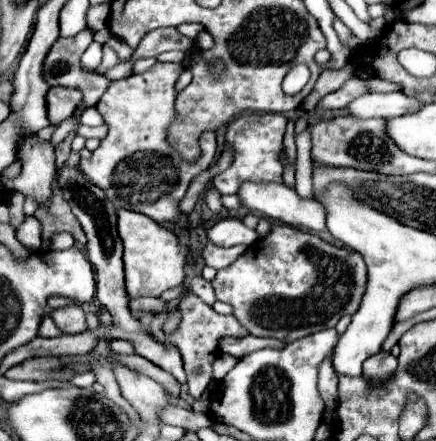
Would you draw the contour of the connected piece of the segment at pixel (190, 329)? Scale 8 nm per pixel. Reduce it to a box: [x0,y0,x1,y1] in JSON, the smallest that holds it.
[150,293,248,399]

